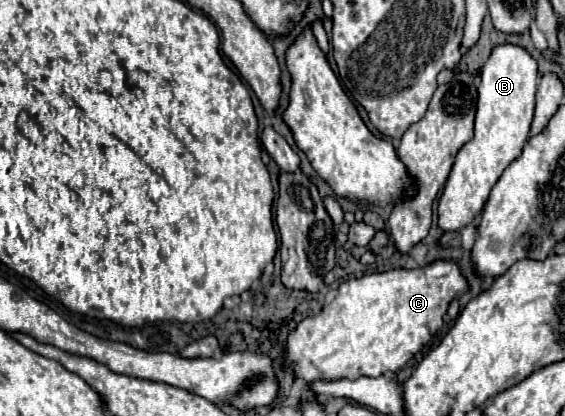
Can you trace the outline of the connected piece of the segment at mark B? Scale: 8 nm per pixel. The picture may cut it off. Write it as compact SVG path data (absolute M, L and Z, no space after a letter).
M498 44L492 48L480 72L474 138L460 148L446 188L440 196L438 224L444 232L460 230L470 224L484 208L490 190L500 174L522 154L522 148L530 138L536 86L538 64L522 46Z

